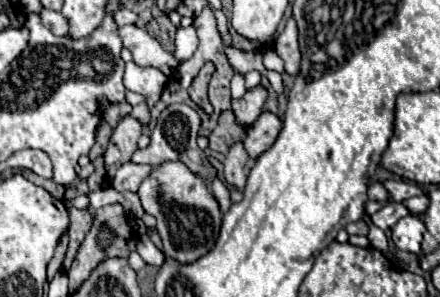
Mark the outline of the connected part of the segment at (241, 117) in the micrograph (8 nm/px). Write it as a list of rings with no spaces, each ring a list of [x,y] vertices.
[[[256,87],[254,91],[244,93],[244,97],[240,101],[232,101],[232,111],[234,111],[238,123],[244,127],[252,125],[262,113],[264,99],[266,99],[266,91],[262,87]]]

